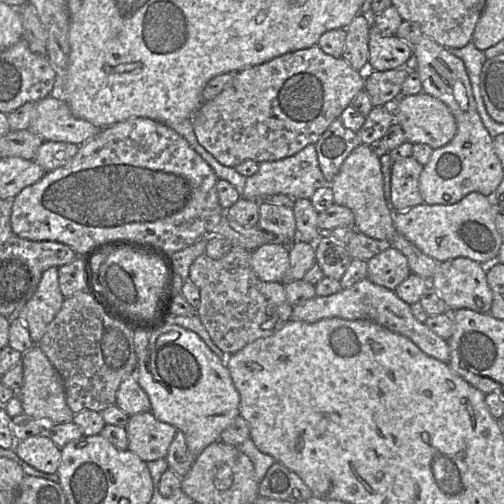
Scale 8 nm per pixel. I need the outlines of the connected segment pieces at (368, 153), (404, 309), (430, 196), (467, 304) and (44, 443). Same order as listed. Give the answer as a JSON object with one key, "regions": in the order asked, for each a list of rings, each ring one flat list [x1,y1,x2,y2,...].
{"regions":[[[360,144,345,159,339,172,330,183,334,204,349,208,354,214,354,228,371,238,393,242,396,233,394,212,385,199,383,175,378,157,369,145]],[[367,277,349,288,329,296,315,296,307,302,294,306,291,319,306,323,315,323,326,318,346,320,366,320,377,323,395,333,409,338,426,355,443,363,449,362,450,351,448,340,435,334,425,323,418,321,411,311,411,305,401,300,386,287,371,282]],[[422,37,412,46,422,92,444,102,455,117,457,132,445,146,432,151,419,177,419,190,426,204,455,204,471,192,493,196,503,179,503,168,493,148,493,137,476,108,471,83,463,61,431,38]],[[466,257,450,259,438,264,429,285,439,293,449,311,470,309,478,313,489,313,493,296,487,282,487,267]],[[46,433,16,442,14,450,24,462,36,470,57,474,62,455,61,449]]]}

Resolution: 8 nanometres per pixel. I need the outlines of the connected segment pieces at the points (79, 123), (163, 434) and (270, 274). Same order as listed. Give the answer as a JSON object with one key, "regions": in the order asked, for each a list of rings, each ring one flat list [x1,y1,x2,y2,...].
{"regions":[[[50,95,35,102,28,129,44,141,69,142,78,146,101,130,89,121,75,117,66,101]],[[149,412,129,417,125,427,128,437,128,450,144,462,165,458,177,429,161,421]],[[273,241,252,251,251,266,264,282,282,282,289,267,289,246,284,241]]]}

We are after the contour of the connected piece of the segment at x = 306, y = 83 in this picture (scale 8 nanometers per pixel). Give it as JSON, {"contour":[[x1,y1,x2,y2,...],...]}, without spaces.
{"contour":[[317,44,309,47,296,50,276,57,266,63,243,69,237,72,235,79,227,88,213,99,204,101,200,109,194,114,192,118,192,125,195,136,199,144,208,151,221,164,229,167,235,167,245,160,253,160,257,163,265,161,277,161,286,157,290,157,309,144,314,144,318,141,320,136,326,131,329,125,341,116,343,110,351,104,352,99,358,92,364,90,365,85,364,71,357,71,342,57,334,57,325,53]]}

